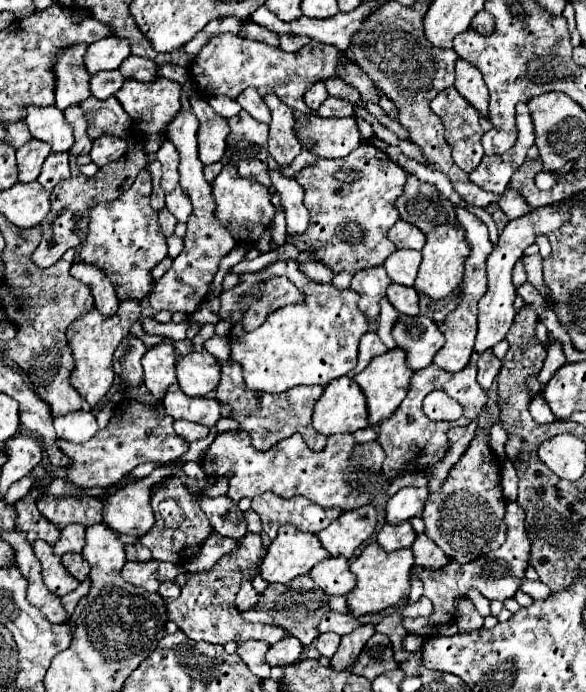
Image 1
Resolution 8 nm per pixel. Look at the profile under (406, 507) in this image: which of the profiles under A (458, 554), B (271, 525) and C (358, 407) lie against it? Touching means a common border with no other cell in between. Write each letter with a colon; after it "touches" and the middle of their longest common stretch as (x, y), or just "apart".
A: touches (425, 503)
B: apart
C: apart

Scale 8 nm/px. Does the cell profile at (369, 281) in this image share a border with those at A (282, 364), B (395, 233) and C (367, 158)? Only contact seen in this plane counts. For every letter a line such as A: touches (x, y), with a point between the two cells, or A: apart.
A: touches (358, 307)
B: apart
C: touches (365, 268)

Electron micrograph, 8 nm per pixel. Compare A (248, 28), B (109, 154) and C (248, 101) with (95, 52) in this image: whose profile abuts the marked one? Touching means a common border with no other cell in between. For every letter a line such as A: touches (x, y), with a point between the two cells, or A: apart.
A: apart
B: apart
C: apart

